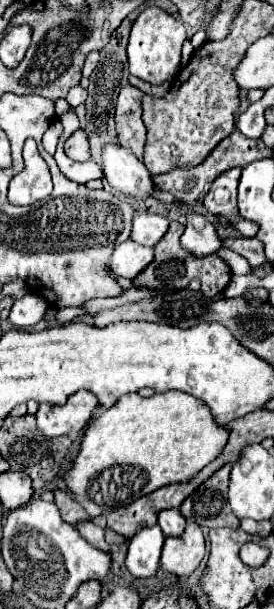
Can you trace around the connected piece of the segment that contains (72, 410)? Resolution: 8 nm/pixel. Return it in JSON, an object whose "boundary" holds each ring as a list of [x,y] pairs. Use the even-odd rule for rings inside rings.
{"boundary":[[[78,391],[72,397],[68,397],[66,405],[40,405],[36,419],[38,429],[46,437],[58,437],[68,433],[82,431],[88,421],[92,419],[92,413],[98,405],[98,399],[90,391]]]}

